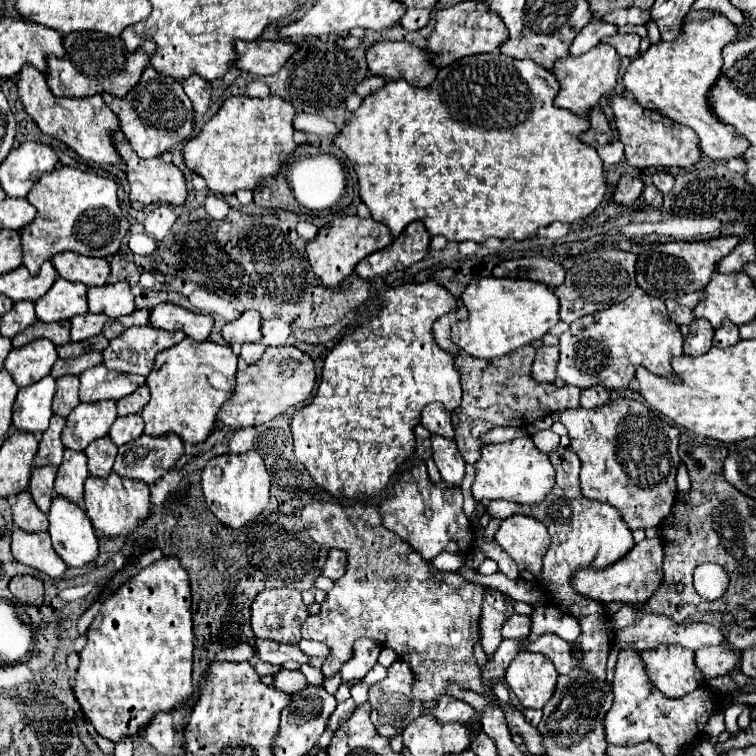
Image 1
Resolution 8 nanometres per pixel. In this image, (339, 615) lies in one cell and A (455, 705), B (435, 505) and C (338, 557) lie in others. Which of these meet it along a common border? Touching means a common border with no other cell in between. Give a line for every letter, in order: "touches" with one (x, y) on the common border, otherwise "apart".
A: touches (436, 701)
B: touches (390, 529)
C: touches (346, 560)

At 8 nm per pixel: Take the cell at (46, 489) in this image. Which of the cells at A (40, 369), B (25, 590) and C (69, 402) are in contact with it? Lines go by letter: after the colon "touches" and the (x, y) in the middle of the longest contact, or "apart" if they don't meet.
A: apart
B: apart
C: apart

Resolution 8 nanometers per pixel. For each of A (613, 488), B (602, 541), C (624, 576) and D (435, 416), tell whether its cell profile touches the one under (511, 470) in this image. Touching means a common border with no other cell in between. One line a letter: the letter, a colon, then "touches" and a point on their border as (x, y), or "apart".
A: apart
B: touches (530, 503)
C: apart
D: apart

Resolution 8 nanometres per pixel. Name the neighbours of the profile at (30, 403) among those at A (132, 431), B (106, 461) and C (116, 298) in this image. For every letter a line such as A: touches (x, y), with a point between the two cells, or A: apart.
A: apart
B: apart
C: apart

